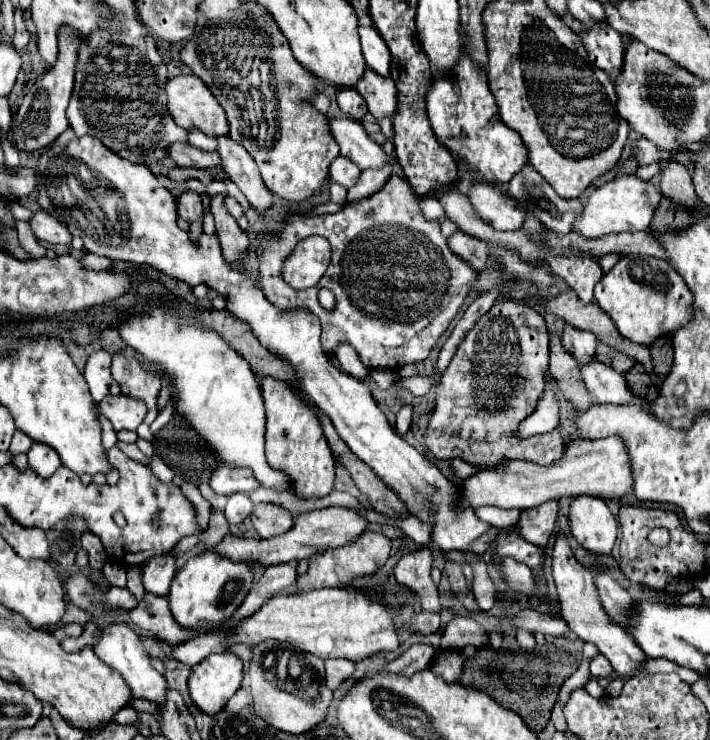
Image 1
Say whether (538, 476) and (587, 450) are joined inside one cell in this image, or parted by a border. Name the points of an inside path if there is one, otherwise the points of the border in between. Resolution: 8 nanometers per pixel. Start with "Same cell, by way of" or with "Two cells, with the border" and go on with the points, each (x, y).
Same cell, by way of (559, 475), (570, 455)

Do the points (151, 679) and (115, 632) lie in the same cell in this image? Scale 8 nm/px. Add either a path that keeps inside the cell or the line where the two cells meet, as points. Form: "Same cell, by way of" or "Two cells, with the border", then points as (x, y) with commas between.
Same cell, by way of (126, 672)

